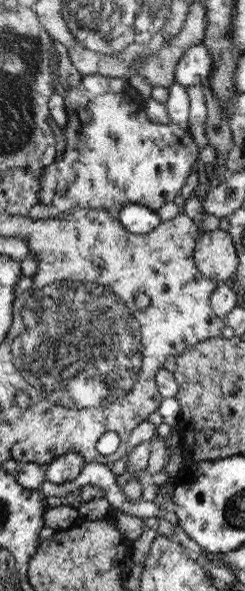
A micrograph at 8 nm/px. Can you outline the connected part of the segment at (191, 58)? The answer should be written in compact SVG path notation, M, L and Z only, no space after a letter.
M202 40L182 55L180 62L177 64L176 80L186 88L190 85L201 85L202 80L211 76L213 64L212 53Z

